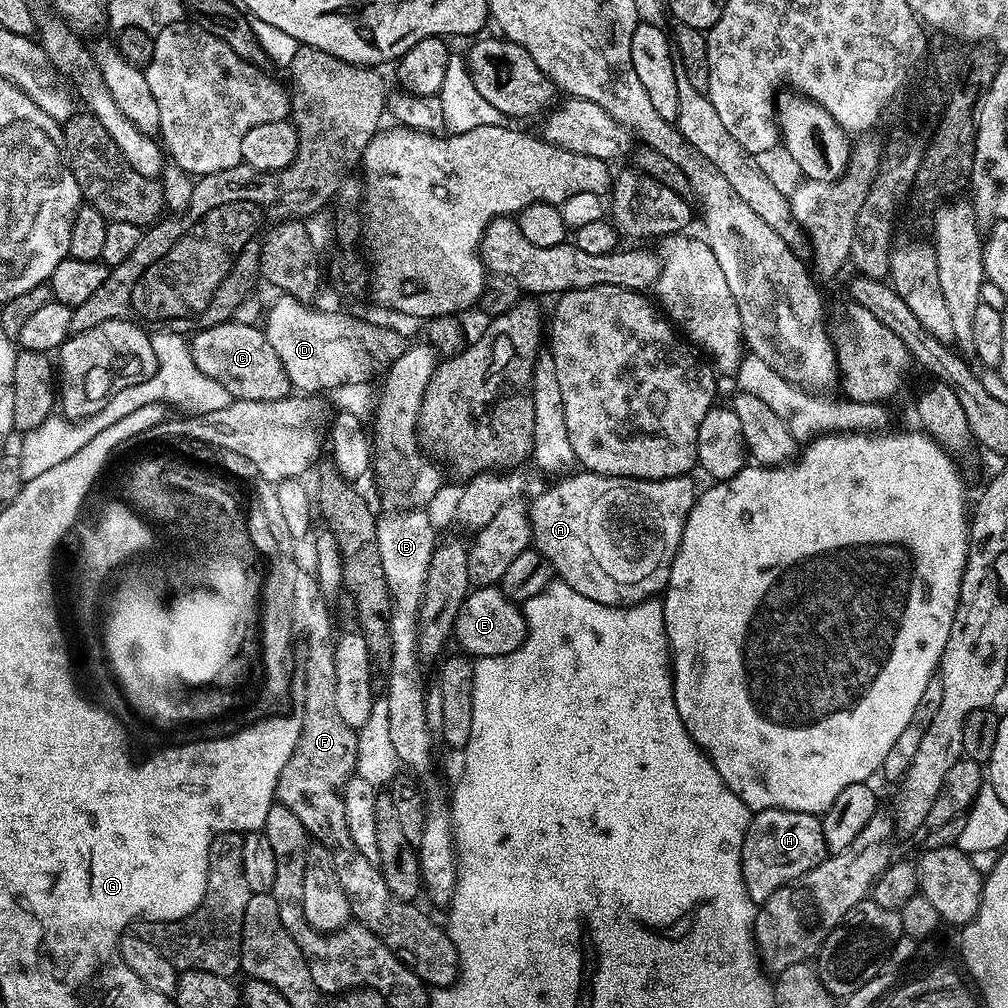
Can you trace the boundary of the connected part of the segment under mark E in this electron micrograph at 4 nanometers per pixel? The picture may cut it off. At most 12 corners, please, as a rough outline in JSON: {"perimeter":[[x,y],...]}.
{"perimeter":[[476,586],[454,629],[472,658],[505,656],[528,637],[517,601]]}

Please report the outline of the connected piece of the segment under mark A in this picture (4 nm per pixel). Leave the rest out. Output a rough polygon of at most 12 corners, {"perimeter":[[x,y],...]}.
{"perimeter":[[587,470],[530,500],[563,583],[626,608],[668,587],[698,487]]}

